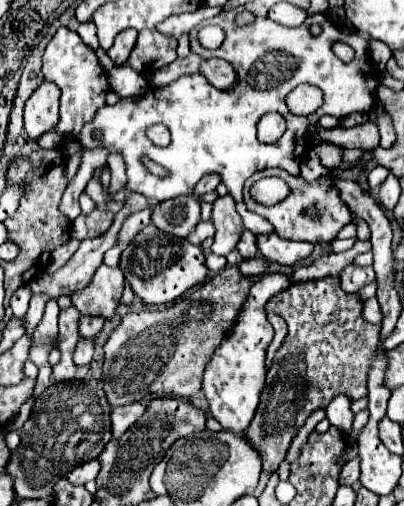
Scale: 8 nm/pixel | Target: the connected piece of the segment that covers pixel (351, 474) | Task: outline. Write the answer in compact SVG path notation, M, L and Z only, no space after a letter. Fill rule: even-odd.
M359 456L357 458L351 458L345 466L343 466L343 472L339 476L339 484L347 484L347 486L353 486L359 482Z

